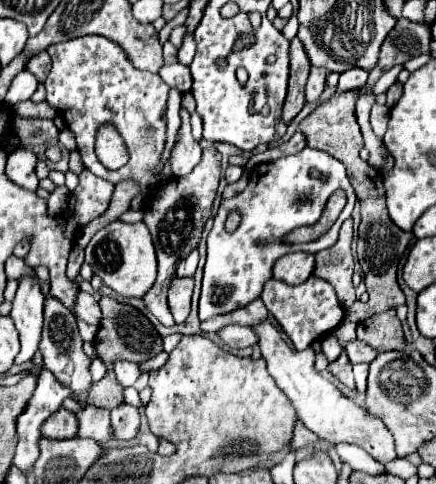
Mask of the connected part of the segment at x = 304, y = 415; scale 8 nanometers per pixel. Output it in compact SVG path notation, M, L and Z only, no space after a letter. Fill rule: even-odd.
M265 319L259 325L253 325L253 331L257 333L257 345L261 349L263 359L267 361L267 369L271 377L277 381L279 389L289 397L293 403L297 417L311 429L317 437L333 441L333 443L355 443L363 447L371 457L375 457L381 463L387 463L389 459L395 459L393 449L393 435L385 427L385 423L371 413L363 411L359 405L355 405L351 399L343 397L341 391L327 379L323 379L315 369L315 351L313 347L307 347L305 351L293 351L277 331L277 327Z

